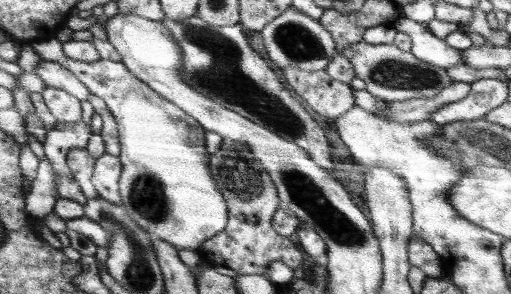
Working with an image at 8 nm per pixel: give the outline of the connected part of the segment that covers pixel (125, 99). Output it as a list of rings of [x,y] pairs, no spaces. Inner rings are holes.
[[[58,37],[51,41],[33,42],[33,46],[47,61],[59,62],[77,74],[94,95],[105,99],[116,116],[123,147],[121,159],[124,172],[120,190],[124,206],[149,234],[176,245],[180,250],[197,250],[205,241],[224,232],[229,217],[228,207],[209,169],[209,157],[205,151],[205,129],[195,118],[175,103],[163,99],[149,83],[142,81],[122,61],[101,59],[88,62],[69,57],[64,50],[64,43]]]

